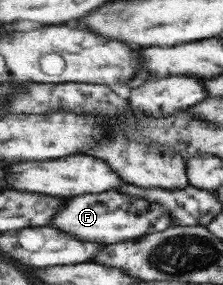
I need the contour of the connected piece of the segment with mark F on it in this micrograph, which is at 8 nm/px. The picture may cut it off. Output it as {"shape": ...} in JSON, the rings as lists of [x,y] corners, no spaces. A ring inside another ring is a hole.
{"shape":[[[118,191],[66,199],[62,211],[50,221],[50,227],[58,227],[66,233],[72,233],[76,239],[94,241],[94,243],[122,243],[122,239],[129,242],[156,232],[166,231],[170,226],[174,225],[167,207],[147,199],[126,197],[125,193],[122,195],[122,192],[118,193]]]}

